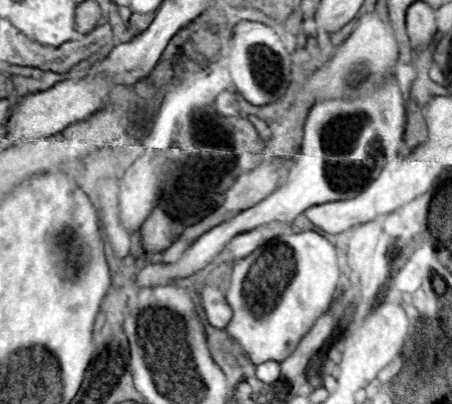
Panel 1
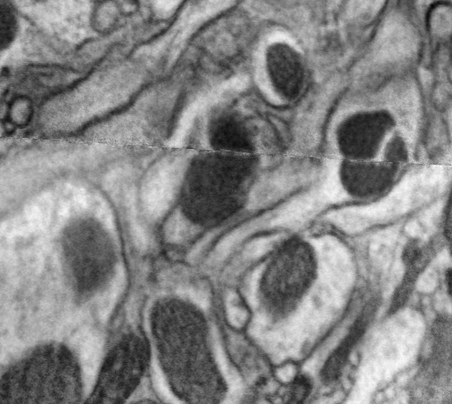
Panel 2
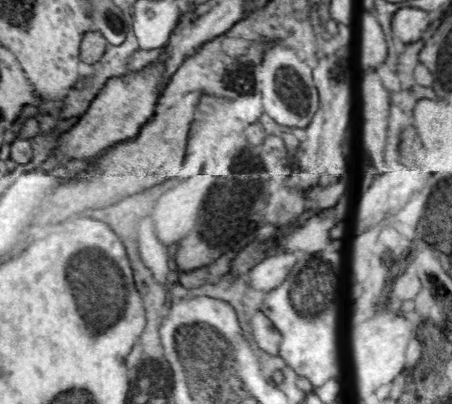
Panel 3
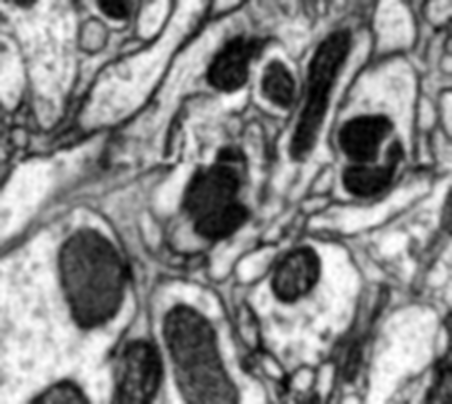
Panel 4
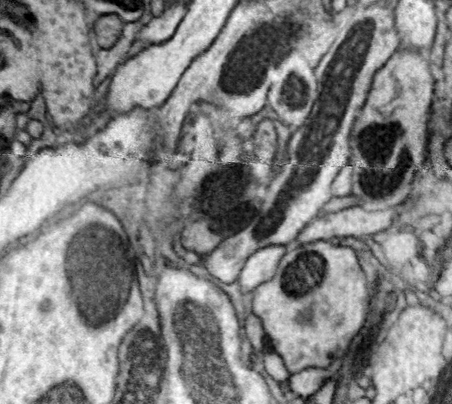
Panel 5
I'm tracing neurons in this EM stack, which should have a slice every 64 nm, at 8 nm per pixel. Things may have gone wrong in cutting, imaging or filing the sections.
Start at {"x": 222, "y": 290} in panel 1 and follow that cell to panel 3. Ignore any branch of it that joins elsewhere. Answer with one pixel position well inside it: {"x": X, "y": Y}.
{"x": 268, "y": 338}

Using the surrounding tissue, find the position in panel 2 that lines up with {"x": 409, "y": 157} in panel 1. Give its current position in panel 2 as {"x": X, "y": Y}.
{"x": 429, "y": 159}

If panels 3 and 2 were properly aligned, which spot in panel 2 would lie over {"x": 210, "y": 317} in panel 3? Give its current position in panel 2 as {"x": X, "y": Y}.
{"x": 188, "y": 291}

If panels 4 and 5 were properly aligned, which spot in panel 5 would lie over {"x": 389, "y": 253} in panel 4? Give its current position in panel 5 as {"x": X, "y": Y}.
{"x": 399, "y": 258}

